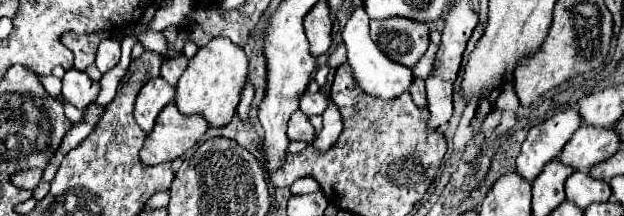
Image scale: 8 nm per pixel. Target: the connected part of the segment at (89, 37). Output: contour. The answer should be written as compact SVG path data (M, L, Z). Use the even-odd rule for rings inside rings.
M67 32L61 36L61 44L67 46L75 60L73 60L73 66L77 70L85 70L87 66L91 66L95 62L95 52L97 52L97 46L101 40L109 38L111 34L109 32L91 32L91 34L73 34L73 32Z

